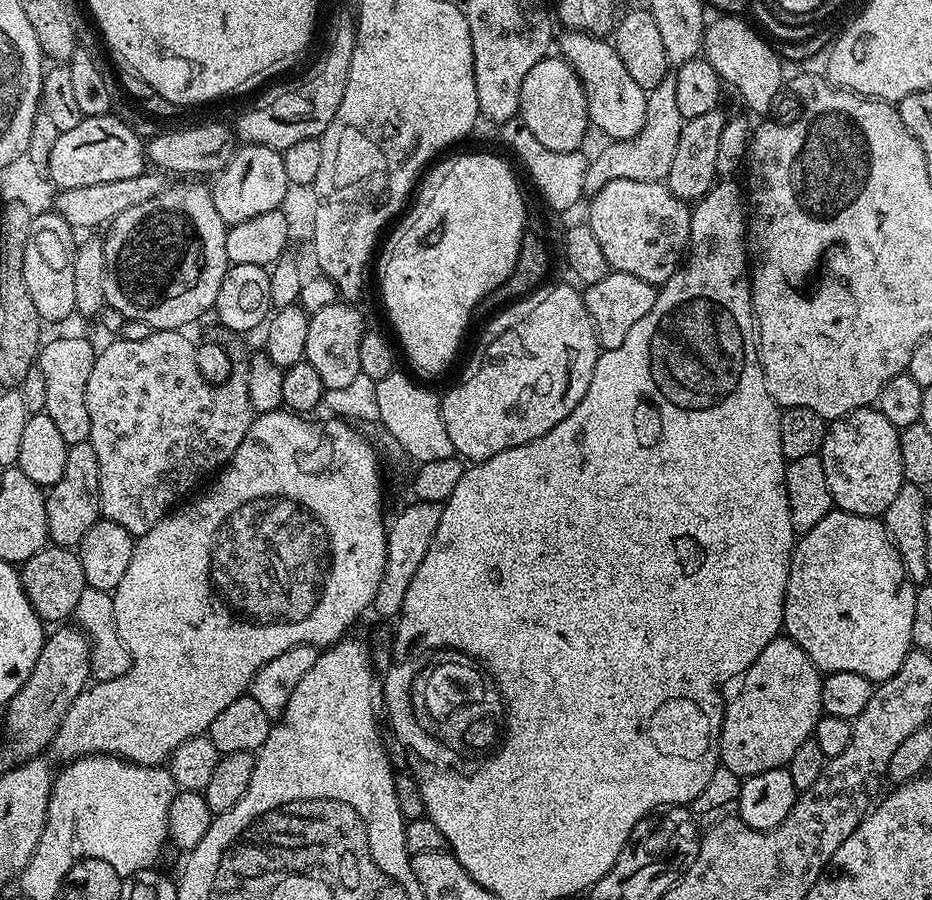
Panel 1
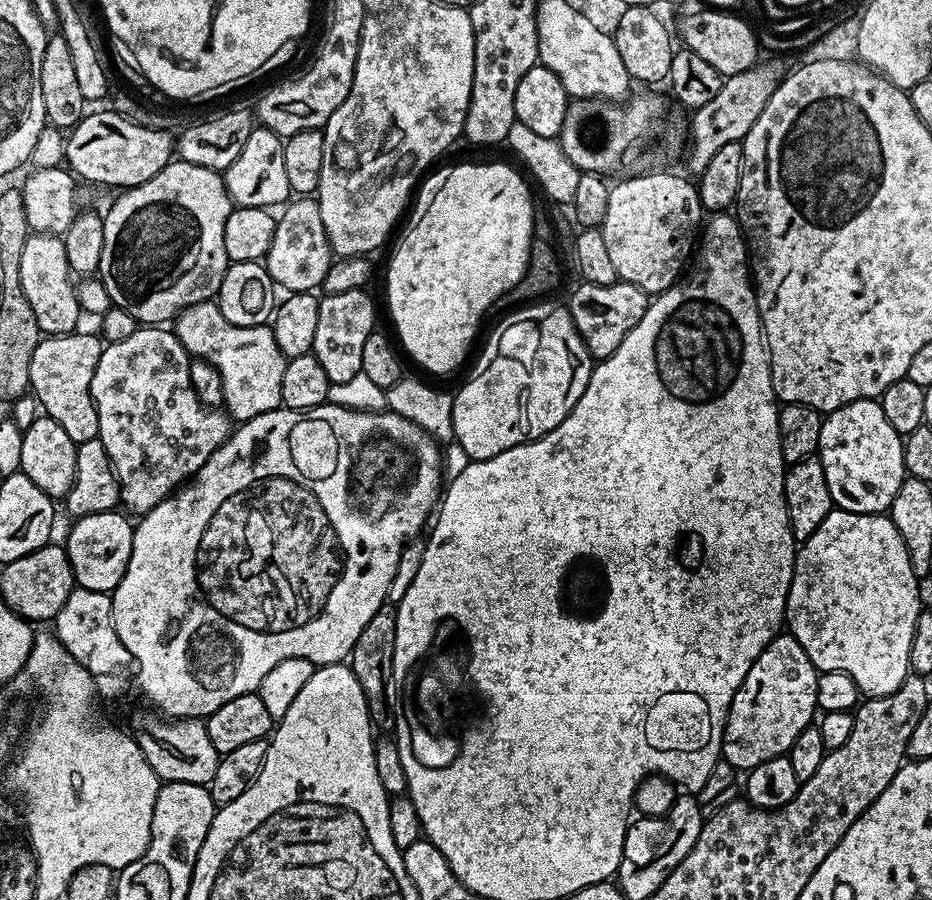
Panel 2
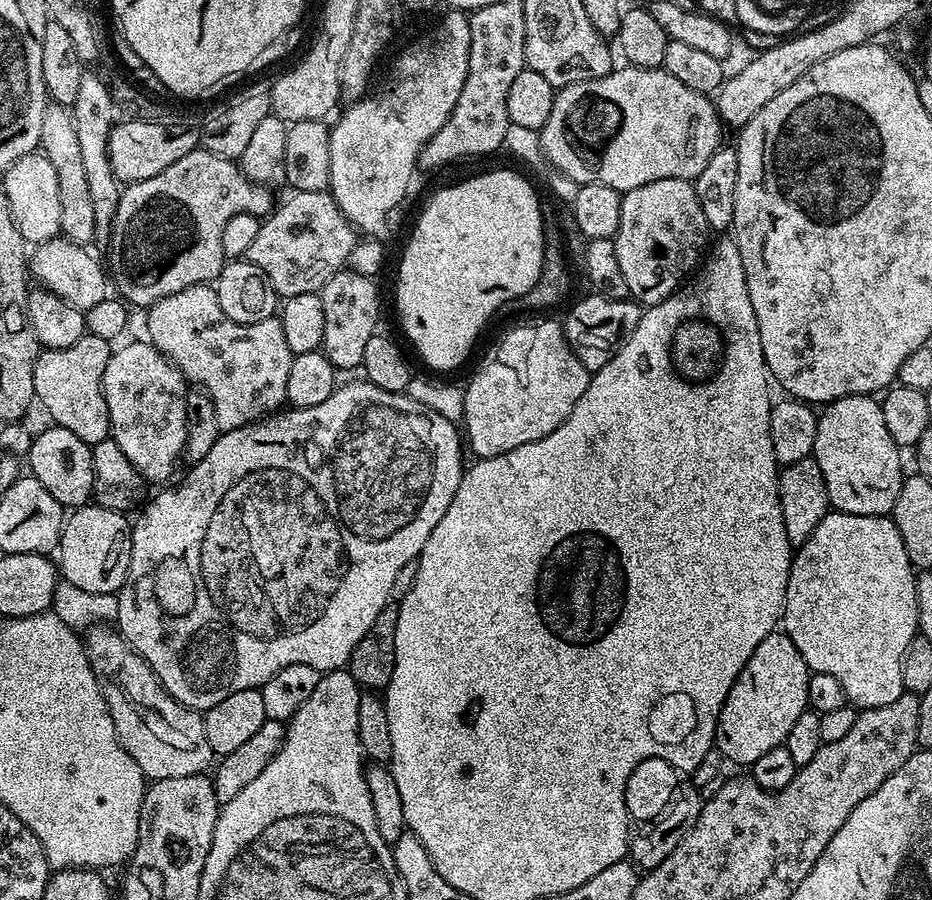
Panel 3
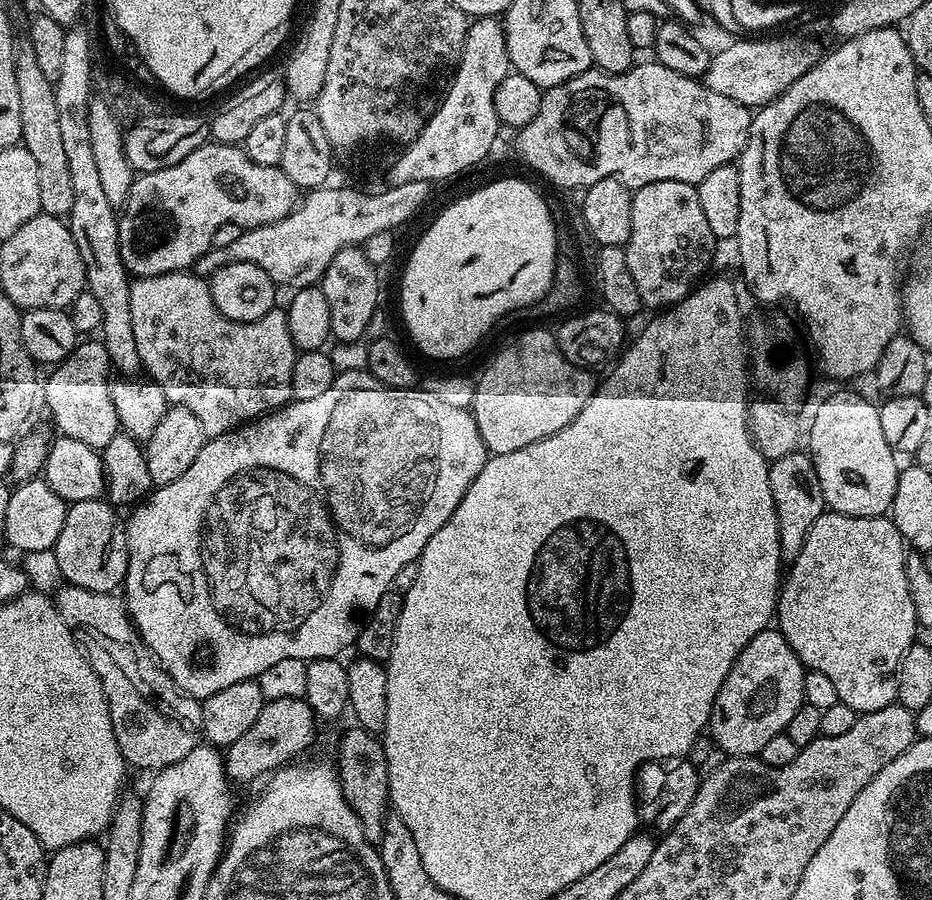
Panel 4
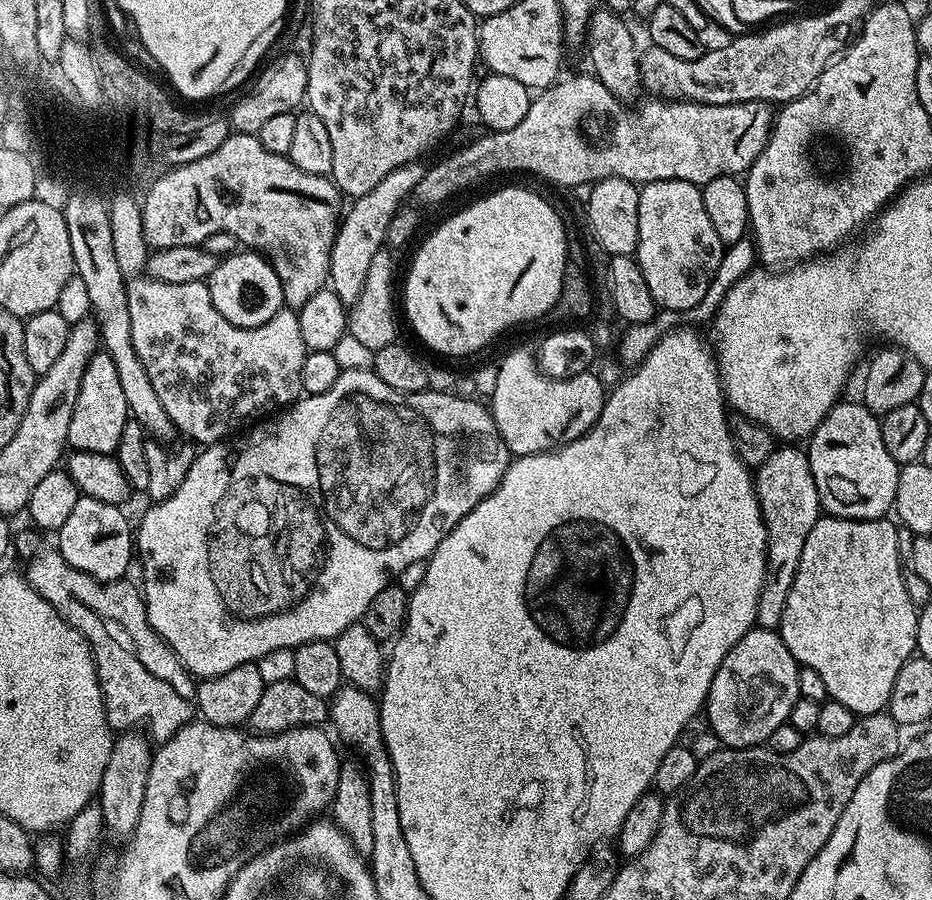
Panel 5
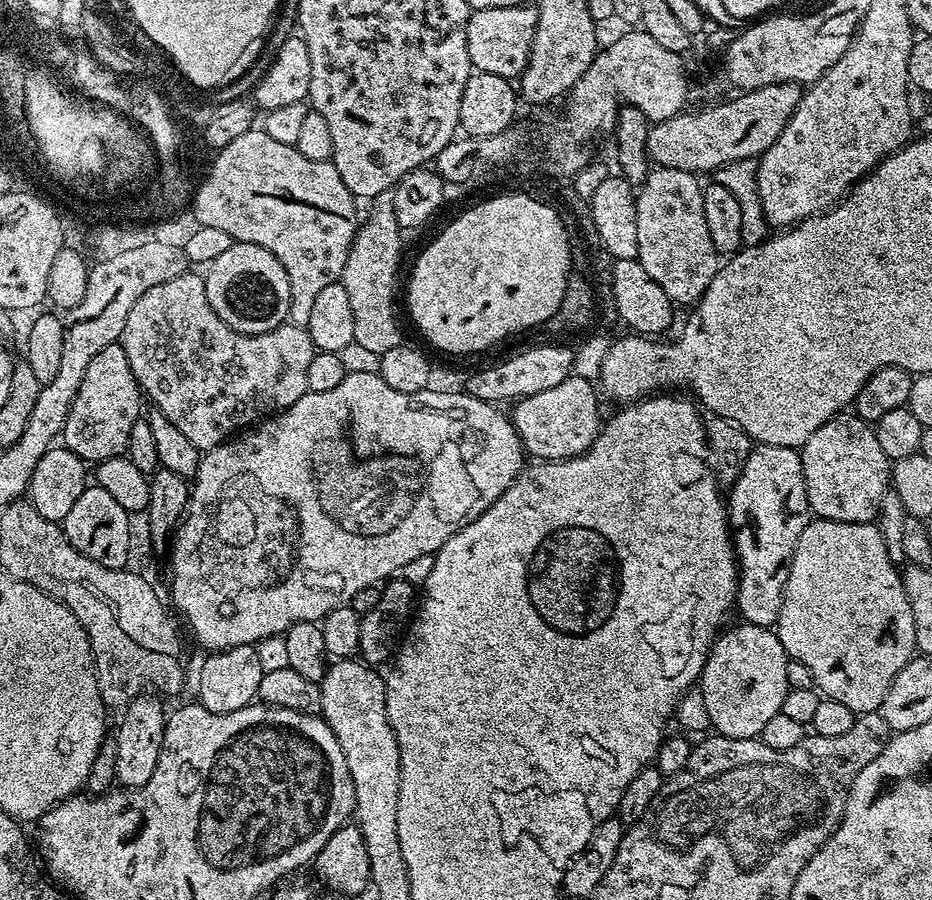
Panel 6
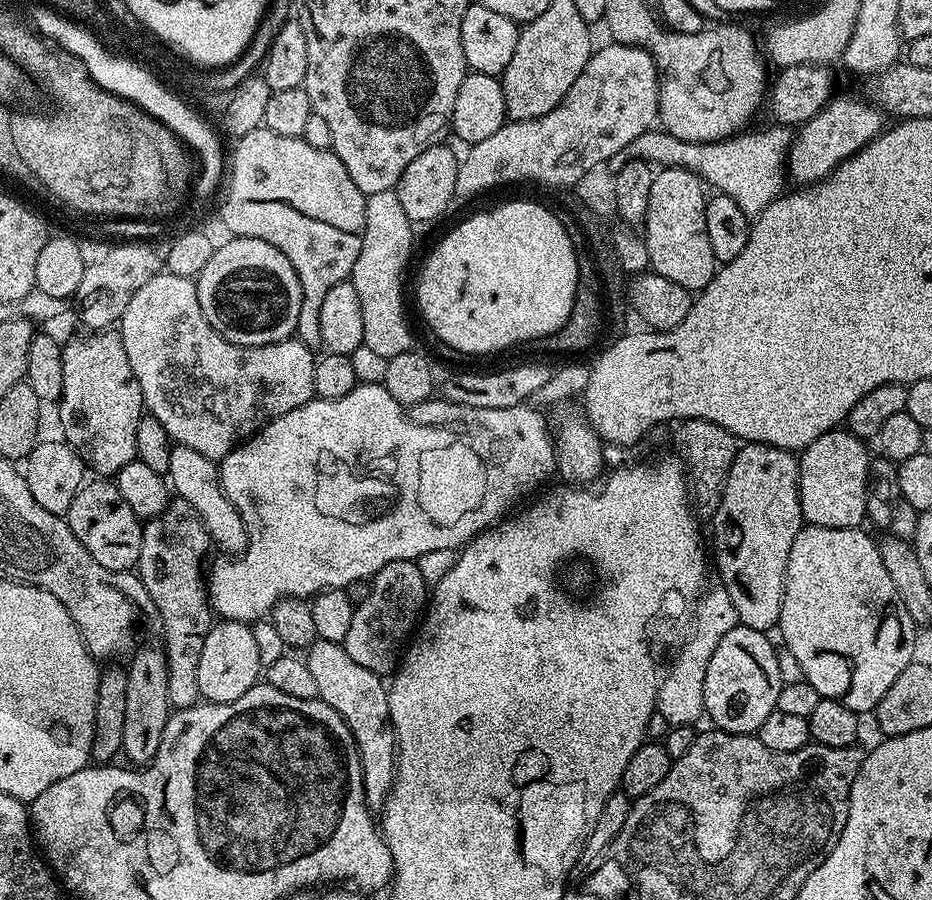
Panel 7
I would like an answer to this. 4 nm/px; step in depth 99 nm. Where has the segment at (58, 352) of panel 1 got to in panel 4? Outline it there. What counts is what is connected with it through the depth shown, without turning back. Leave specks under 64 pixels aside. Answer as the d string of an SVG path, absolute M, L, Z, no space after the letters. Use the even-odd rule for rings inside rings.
M99 339L77 343L71 354L55 365L42 384L42 398L48 402L52 418L56 422L56 432L66 438L78 438L86 446L103 450L106 442L121 431L120 419L114 410L110 375L113 371L112 360L106 346Z

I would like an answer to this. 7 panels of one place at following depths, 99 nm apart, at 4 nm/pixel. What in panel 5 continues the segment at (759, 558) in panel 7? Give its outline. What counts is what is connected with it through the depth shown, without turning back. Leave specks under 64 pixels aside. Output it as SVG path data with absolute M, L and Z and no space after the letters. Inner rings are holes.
M796 446L777 447L764 460L759 461L754 472L756 497L760 499L760 509L764 515L764 525L768 531L768 569L764 579L764 589L758 598L756 624L769 630L779 629L782 614L786 610L786 598L802 558L802 546L810 530L814 530L822 515L818 486L814 486L814 474L810 470L807 451Z

